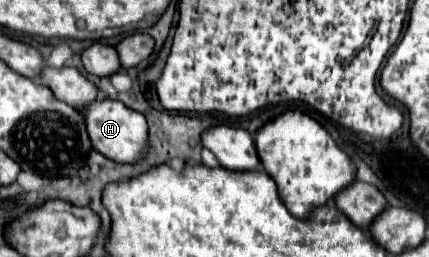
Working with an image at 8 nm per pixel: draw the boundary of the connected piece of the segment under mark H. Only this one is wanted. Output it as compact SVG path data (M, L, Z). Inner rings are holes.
M96 98L94 102L86 104L84 110L80 110L86 130L92 142L92 148L104 154L106 158L114 162L138 162L144 152L148 150L148 124L144 116L128 106L124 106L120 100L110 98Z

